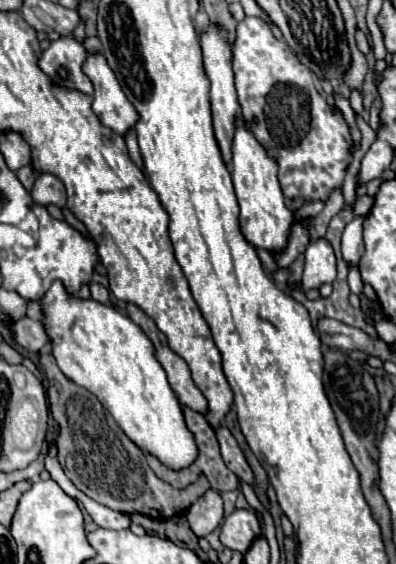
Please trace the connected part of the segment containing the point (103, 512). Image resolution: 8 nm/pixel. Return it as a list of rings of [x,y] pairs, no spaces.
[[[80,495],[78,499],[82,501],[82,505],[86,507],[86,511],[90,513],[92,521],[98,527],[102,527],[102,529],[128,529],[130,527],[130,517],[126,513],[112,511],[112,509],[96,503],[94,499],[90,499],[86,495]]]

